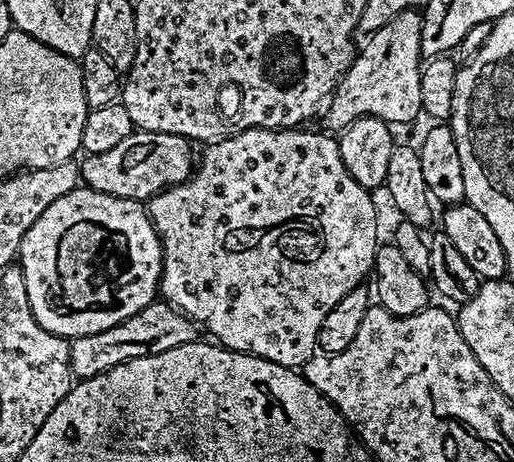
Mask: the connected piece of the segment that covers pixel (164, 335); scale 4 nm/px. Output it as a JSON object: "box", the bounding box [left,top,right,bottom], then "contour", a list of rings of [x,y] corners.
{"box":[71,300,198,379],"contour":[[[167,300],[151,302],[146,308],[142,308],[137,314],[106,332],[94,332],[90,336],[71,339],[72,373],[77,379],[93,378],[103,370],[129,362],[131,358],[166,352],[170,348],[178,348],[187,342],[197,341],[196,330],[198,331],[197,323],[193,322],[188,315],[181,314],[171,302]]]}

